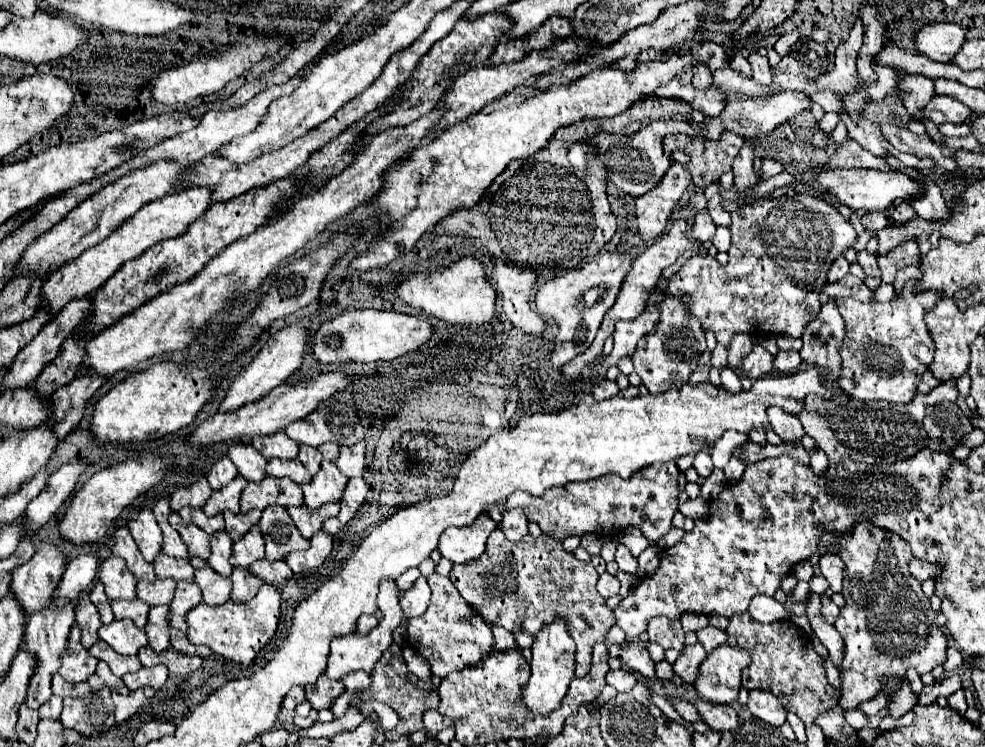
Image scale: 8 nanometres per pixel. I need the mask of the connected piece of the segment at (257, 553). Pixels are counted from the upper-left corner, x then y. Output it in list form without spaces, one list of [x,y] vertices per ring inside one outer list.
[[[255,525],[239,541],[235,541],[231,565],[247,569],[253,561],[263,557],[265,557],[265,541],[263,541],[263,535],[259,533],[259,527]]]

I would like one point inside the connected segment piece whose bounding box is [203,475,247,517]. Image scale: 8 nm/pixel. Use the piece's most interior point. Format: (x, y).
(227, 498)

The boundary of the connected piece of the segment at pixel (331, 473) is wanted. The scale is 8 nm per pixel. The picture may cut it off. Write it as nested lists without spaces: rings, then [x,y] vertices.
[[[323,461],[319,473],[311,479],[311,483],[301,485],[305,497],[341,497],[347,477],[335,467],[331,461]]]

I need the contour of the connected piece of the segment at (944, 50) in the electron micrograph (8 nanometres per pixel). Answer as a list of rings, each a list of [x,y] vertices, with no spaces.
[[[957,23],[927,25],[917,33],[915,39],[917,51],[941,63],[951,61],[959,53],[963,43],[965,43],[965,33],[963,27],[959,27]]]

